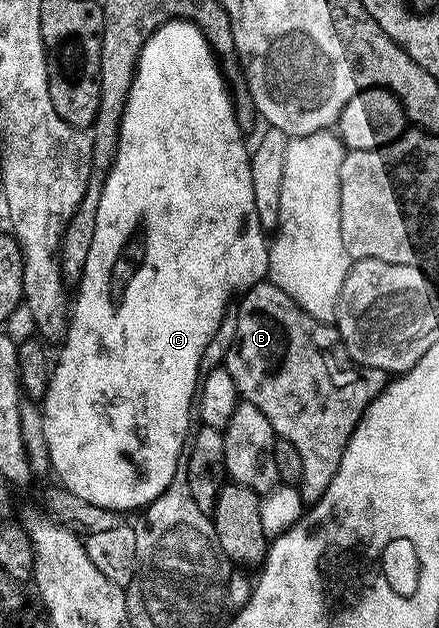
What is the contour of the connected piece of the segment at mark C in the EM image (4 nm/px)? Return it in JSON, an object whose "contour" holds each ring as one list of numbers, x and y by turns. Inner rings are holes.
{"contour":[[175,19,175,20,172,20,172,21,166,21,166,22,165,22,165,23,164,23,164,24,163,24,163,25,162,25,162,26,161,26,161,27,159,27,159,29,156,29,156,30,154,30,154,32,153,32,153,33,151,33,151,34,150,34,150,36,149,36,149,37,147,37,147,38,146,38,146,41,145,41,145,43,144,43,144,44,142,44,142,50,141,50,141,51,140,51,140,55,139,55,139,56,138,56,138,64,137,64,137,65,135,65,135,66,134,66,134,78,133,78,133,79,132,79,132,81,131,81,131,83,130,83,130,93,131,93,131,94,134,94,134,96,135,96,135,95,136,95,136,93,138,93,138,97,134,97,134,96,131,96,131,97,130,97,130,98,129,98,129,100,127,100,127,101,126,101,126,103,125,103,125,105,124,105,124,106,123,106,123,108,122,108,122,114,123,114,123,116,126,116,126,117,127,117,127,118,128,118,128,117,130,117,130,118,132,118,132,119,134,119,134,118,135,118,135,119,136,119,136,120,137,120,137,121,136,121,136,123,137,123,137,127,136,127,136,129,130,129,130,130,128,130,128,131,127,131,127,133,126,133,126,140,124,140,124,141,122,141,122,142,120,142,120,143,119,143,119,145,118,145,118,150,116,150,116,151,115,151,115,153,114,153,114,162,112,162,112,163,111,163,111,165,110,165,110,174,108,174,108,175,107,175,107,177,106,177,106,182,104,182,104,183,103,183,103,185,102,185,102,194,100,194,100,195,99,195,99,197,98,197,98,210,96,210,96,211,95,211,95,213,94,213,94,234,92,234,92,235,91,235,91,237,90,237,90,241,89,241,89,240,88,240,88,244,87,244,87,245,86,245,86,262,85,262,85,263,84,263,84,267,83,267,83,268,82,268,82,280,81,280,81,281,79,281,79,282,77,282,77,285,76,285,76,289,78,289,78,298,76,298,76,299,75,299,75,301,74,301,74,298,73,298,73,301,72,301,72,312,71,312,71,314,70,314,70,316,69,316,69,318,68,318,68,324,67,324,67,327,66,327,66,336,65,336,65,338,64,338,64,340,63,340,63,341,62,341,62,342,61,342,61,345,60,345,60,348,62,348,62,350,60,350,60,351,59,351,59,353,58,353,58,357,57,357,57,353,56,353,56,360,55,360,55,361,54,361,54,362,53,362,53,365,52,365,52,372,51,372,51,374,50,374,50,386,49,386,49,387,48,387,48,391,47,391,47,392,46,392,46,395,45,395,45,397,43,397,43,398,42,398,42,400,41,400,41,402,40,402,40,408,41,408,41,411,42,411,42,418,43,418,43,419,44,419,44,439,45,439,45,440,46,440,46,442,47,442,47,443,48,443,48,455,49,455,49,456,50,456,50,463,51,463,51,466,52,466,52,469,53,469,53,472,55,472,55,471,56,471,56,472,58,472,58,477,59,477,59,479,60,479,60,480,62,480,62,481,59,481,59,482,61,482,61,484,62,484,62,485,63,485,63,486,64,486,64,487,65,487,65,488,66,488,66,489,67,489,67,490,68,490,68,491,72,491,72,492,73,492,73,493,77,493,77,494,79,494,79,495,84,495,84,496,85,496,85,498,86,498,86,500,88,500,88,501,97,501,97,502,99,502,99,503,118,503,118,502,114,502,114,501,139,501,139,503,140,503,140,504,139,504,139,506,142,506,142,507,145,507,145,506,148,506,148,505,150,505,150,504,151,504,151,503,152,503,152,502,153,502,153,501,154,501,154,500,156,500,156,498,158,498,158,497,159,497,159,496,160,496,160,494,161,494,161,493,163,493,163,491,165,491,165,489,167,489,167,487,169,487,169,485,170,485,170,484,171,484,171,483,173,483,173,481,174,481,174,476,175,476,175,475,176,475,176,467,177,467,177,466,178,466,178,464,180,464,180,458,181,458,181,457,182,457,182,456,183,456,183,453,184,453,184,446,185,446,185,445,186,445,186,444,187,444,187,441,188,441,188,434,189,434,189,433,190,433,190,432,191,432,191,429,192,429,192,424,191,424,191,425,190,425,190,404,192,404,192,406,193,406,193,405,194,405,194,404,195,404,195,401,196,401,196,394,197,394,197,393,198,393,198,392,199,392,199,389,200,389,200,370,201,370,201,369,202,369,202,356,203,356,203,355,204,355,204,347,208,347,208,339,212,339,212,335,216,335,216,327,220,327,220,323,221,323,221,322,222,322,222,317,223,317,223,315,225,315,225,313,226,313,226,312,228,312,228,306,229,306,229,305,226,305,226,304,228,304,228,303,229,303,229,301,230,301,230,296,232,296,232,295,233,295,233,293,234,293,234,292,236,292,236,291,237,291,237,289,242,289,242,290,241,290,241,291,246,291,246,290,249,290,249,289,250,289,250,288,251,288,251,287,254,287,254,286,257,286,257,285,258,285,258,284,259,284,259,282,261,282,261,281,262,281,262,280,263,280,263,278,265,278,265,277,266,277,266,276,267,276,267,274,269,274,269,272,270,272,270,246,269,246,269,244,268,244,268,233,267,233,267,230,265,230,265,229,263,229,263,228,262,228,262,225,261,225,261,223,260,223,260,219,258,219,258,218,257,218,257,213,256,213,256,202,255,202,255,196,254,196,254,194,253,194,253,191,252,191,252,167,251,167,251,166,250,166,250,156,251,156,251,150,250,150,250,149,249,149,249,148,248,148,248,145,247,145,247,147,246,147,246,141,245,141,245,139,244,139,244,138,242,138,242,133,244,133,244,129,243,129,243,126,241,126,241,125,239,125,239,124,238,124,238,116,237,116,237,115,235,115,235,113,234,113,234,99,233,99,233,96,232,96,232,93,231,93,231,90,230,90,230,89,229,89,229,88,228,88,228,78,227,78,227,76,226,76,226,74,225,74,225,73,223,73,223,71,222,71,222,66,221,66,221,64,220,64,220,62,219,62,219,60,218,60,218,58,217,58,217,57,215,57,215,56,214,56,214,48,212,48,212,47,211,47,211,45,210,45,210,44,209,44,209,43,208,43,208,39,207,39,207,38,206,38,206,36,204,36,204,35,203,35,203,33,202,33,202,32,201,32,201,31,200,31,200,27,199,27,199,26,198,26,198,25,195,25,195,24,194,24,194,22,192,22,192,21,188,21,188,20,185,20,185,19]]}

